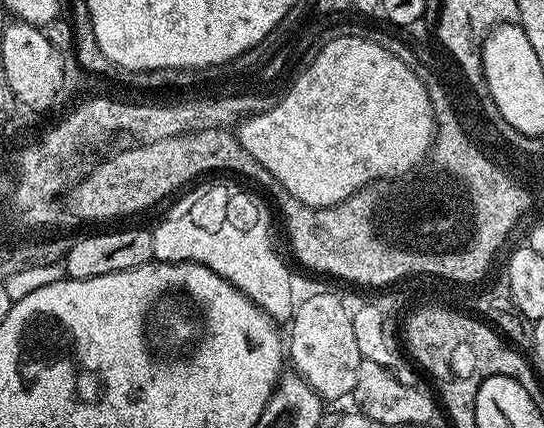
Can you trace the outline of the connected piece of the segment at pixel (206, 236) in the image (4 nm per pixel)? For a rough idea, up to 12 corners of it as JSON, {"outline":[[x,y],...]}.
{"outline":[[235,184],[184,191],[154,259],[189,260],[272,320],[297,295],[271,216]]}

